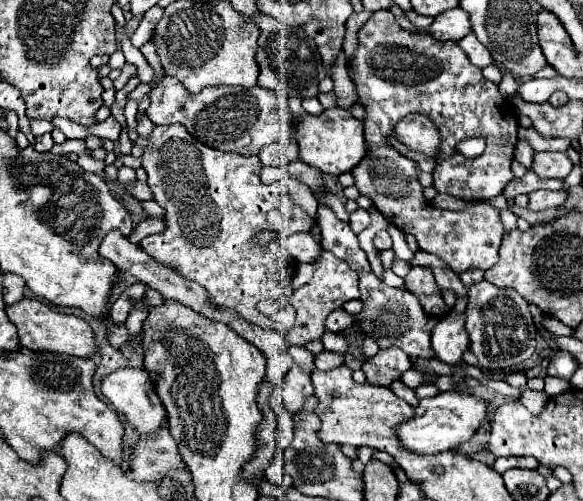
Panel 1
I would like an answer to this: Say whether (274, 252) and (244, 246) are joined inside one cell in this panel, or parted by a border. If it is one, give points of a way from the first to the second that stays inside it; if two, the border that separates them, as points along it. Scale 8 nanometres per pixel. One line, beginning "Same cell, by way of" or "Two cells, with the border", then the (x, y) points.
Same cell, by way of (265, 261)

